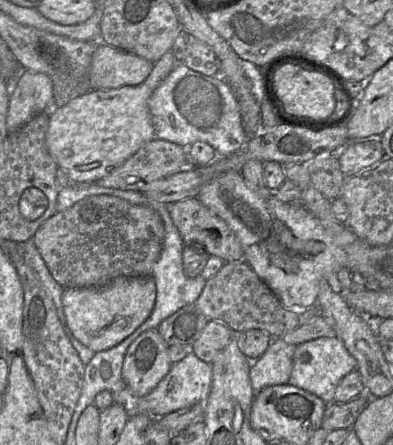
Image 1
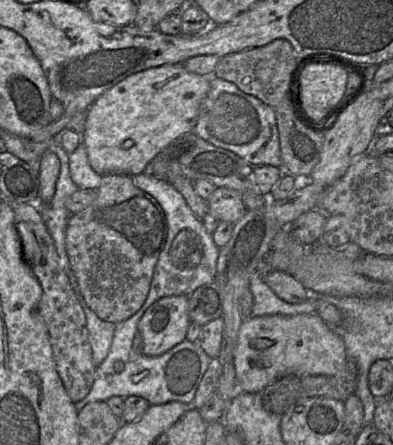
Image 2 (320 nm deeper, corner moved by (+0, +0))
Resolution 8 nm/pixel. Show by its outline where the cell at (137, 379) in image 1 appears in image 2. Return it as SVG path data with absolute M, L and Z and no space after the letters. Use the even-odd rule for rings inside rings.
M166 296L154 302L138 322L142 353L149 357L163 355L186 339L190 319L188 296Z

